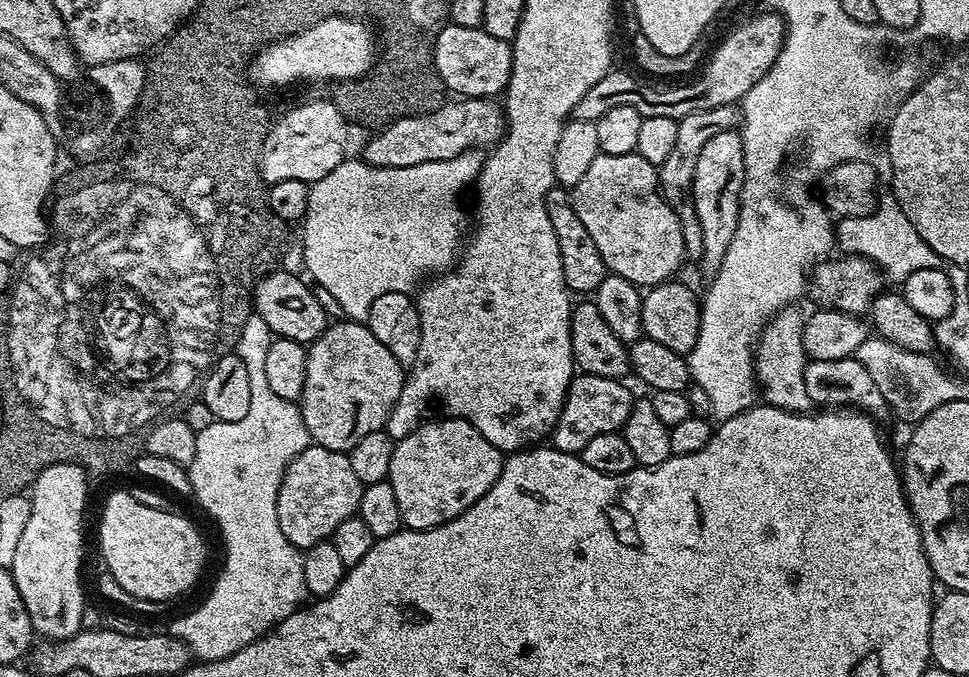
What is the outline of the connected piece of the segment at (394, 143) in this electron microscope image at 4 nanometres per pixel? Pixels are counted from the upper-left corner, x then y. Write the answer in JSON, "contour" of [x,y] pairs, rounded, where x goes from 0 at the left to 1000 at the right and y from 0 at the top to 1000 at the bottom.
{"contour":[[[503,142],[466,145],[444,168],[420,171],[419,174],[411,174],[406,183],[397,183],[387,198],[381,199],[384,202],[376,213],[374,235],[376,241],[391,248],[418,248],[419,245],[431,245],[436,239],[463,236],[478,225],[507,220],[520,205],[521,194],[522,173],[520,161],[511,146]]]}

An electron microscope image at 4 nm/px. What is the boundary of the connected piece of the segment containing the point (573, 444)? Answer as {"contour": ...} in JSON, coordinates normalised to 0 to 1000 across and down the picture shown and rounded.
{"contour":[[[591,554],[580,612],[568,645],[569,660],[577,668],[598,671],[617,641],[640,638],[654,595],[654,583],[644,564],[624,555]]]}

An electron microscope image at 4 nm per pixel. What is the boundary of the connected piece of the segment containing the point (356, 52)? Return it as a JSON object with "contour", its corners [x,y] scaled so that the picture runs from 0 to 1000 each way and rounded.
{"contour":[[[337,24],[319,41],[282,58],[272,68],[258,89],[259,120],[261,115],[272,130],[297,130],[313,118],[369,118],[390,83],[385,43],[375,28],[362,24]]]}

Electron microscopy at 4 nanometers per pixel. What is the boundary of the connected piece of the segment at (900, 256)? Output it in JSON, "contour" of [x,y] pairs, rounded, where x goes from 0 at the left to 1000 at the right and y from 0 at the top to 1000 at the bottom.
{"contour":[[[918,284],[911,288],[910,297],[899,316],[889,322],[868,321],[862,329],[861,341],[862,362],[870,377],[889,378],[900,386],[918,414],[921,411],[925,417],[932,417],[946,399],[968,397],[974,390],[971,378],[953,356]]]}

